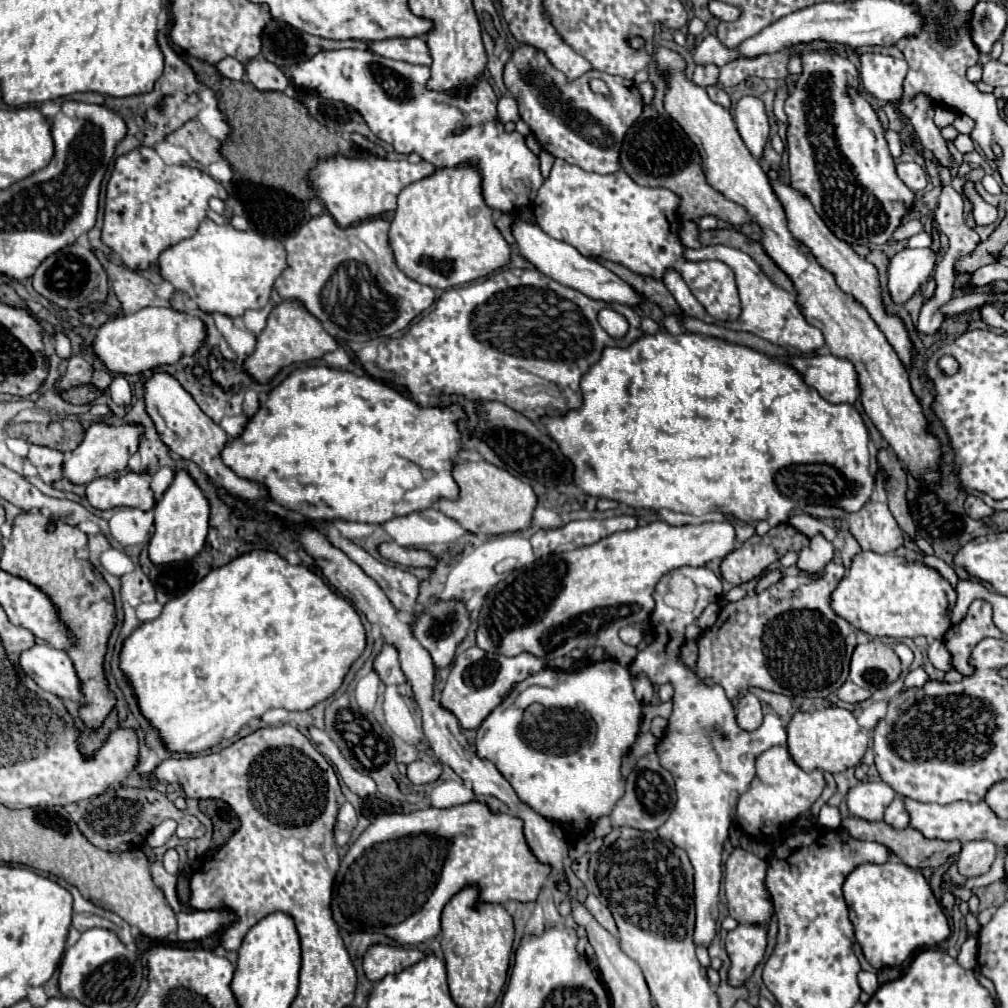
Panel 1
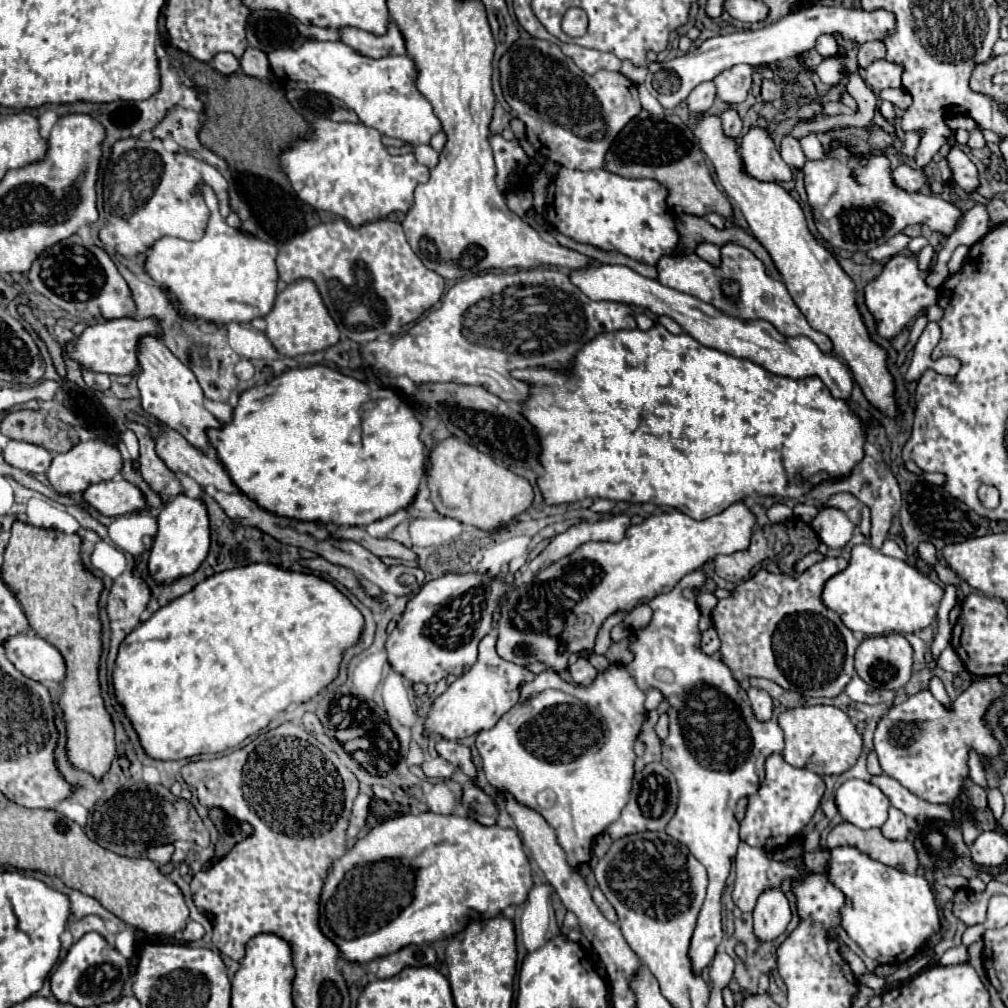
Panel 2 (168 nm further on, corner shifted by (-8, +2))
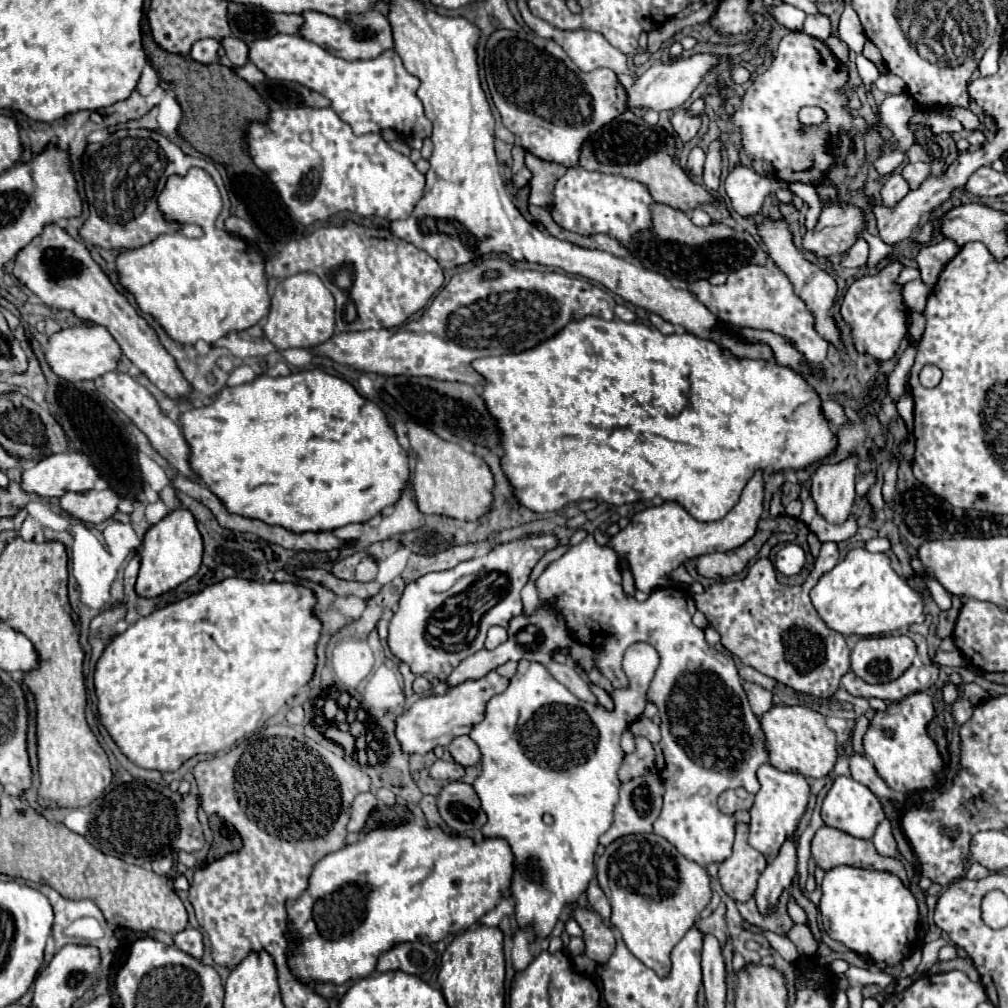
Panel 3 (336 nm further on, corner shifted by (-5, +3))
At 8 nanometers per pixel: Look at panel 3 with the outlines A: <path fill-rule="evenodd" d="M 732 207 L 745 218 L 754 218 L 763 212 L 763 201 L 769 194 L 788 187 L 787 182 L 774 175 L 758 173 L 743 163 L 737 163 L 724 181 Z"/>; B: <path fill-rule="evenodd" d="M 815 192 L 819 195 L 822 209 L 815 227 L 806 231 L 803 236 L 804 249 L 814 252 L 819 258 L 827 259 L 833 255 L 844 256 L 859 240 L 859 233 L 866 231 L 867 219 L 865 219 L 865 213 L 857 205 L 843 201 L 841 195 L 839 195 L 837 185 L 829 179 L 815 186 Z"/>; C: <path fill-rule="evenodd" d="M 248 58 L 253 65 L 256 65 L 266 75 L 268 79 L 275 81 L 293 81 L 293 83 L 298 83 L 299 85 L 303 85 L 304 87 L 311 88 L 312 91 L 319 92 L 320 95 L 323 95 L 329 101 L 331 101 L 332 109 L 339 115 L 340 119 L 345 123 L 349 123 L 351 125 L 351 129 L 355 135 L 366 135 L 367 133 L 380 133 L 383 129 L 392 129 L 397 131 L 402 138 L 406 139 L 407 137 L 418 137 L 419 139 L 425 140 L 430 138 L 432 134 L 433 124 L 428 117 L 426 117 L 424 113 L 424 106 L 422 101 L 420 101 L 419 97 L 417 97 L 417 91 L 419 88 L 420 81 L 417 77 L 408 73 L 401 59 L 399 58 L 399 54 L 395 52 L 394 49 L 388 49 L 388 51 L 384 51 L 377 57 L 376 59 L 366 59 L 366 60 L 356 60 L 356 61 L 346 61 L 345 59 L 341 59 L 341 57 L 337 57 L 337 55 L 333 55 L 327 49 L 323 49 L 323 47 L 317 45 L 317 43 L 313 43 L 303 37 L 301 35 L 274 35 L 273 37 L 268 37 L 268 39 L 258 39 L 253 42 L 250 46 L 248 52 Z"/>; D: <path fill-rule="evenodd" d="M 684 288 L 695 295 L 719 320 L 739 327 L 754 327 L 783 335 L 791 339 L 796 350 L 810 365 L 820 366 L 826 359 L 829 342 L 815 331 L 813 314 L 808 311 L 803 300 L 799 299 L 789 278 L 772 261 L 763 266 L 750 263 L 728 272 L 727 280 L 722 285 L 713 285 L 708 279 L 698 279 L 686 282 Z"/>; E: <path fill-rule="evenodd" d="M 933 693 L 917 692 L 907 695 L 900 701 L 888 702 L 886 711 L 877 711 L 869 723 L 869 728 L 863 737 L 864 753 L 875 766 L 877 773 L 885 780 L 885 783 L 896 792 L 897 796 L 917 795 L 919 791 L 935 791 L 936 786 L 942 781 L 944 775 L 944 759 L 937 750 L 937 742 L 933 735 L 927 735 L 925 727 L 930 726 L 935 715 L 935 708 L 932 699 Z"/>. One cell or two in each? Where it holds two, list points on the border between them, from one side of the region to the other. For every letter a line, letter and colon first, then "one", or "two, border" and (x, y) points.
A: one
B: one
C: one
D: one
E: one

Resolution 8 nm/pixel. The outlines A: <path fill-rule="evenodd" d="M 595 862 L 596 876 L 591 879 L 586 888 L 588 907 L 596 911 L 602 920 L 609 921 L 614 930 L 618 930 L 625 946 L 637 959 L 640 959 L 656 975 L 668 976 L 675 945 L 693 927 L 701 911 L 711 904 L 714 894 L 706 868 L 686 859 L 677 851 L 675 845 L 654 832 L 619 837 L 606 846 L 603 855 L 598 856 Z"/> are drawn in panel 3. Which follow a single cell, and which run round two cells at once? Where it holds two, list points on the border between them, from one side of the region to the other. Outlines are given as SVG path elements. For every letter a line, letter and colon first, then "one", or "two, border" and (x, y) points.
A: two, border (596, 877), (597, 884), (606, 896), (611, 909), (609, 920)

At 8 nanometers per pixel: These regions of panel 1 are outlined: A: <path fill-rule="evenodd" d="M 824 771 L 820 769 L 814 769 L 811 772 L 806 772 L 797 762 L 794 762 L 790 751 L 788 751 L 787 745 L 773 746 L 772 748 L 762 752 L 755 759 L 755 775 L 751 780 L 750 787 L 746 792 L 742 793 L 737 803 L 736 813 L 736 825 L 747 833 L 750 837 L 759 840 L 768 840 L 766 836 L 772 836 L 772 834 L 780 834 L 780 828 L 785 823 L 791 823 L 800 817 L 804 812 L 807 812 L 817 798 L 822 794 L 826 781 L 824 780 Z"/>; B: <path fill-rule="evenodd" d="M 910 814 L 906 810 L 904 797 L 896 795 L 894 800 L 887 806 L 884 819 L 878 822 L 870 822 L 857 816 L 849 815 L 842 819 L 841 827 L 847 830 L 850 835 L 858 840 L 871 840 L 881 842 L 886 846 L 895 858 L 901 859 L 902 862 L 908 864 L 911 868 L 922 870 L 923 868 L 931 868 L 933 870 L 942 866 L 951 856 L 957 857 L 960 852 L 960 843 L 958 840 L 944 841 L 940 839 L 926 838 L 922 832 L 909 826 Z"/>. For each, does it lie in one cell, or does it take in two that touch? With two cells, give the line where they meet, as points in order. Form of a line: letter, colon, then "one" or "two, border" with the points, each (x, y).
A: one
B: two, border (882, 819), (899, 828), (908, 825)

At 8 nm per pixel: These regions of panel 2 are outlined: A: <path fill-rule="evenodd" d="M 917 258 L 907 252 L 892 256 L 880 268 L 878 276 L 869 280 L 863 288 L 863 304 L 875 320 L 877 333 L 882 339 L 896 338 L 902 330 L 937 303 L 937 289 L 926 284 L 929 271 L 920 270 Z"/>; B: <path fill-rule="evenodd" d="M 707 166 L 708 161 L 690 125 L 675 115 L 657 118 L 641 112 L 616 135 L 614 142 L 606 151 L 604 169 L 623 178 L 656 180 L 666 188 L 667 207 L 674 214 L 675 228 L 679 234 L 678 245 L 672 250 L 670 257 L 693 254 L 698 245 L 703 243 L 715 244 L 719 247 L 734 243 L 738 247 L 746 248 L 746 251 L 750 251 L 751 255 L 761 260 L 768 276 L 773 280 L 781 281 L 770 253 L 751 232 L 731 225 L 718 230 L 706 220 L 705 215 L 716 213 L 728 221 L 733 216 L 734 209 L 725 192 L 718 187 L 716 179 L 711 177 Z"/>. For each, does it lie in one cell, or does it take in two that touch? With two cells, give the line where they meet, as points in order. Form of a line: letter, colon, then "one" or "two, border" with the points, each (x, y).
A: one
B: two, border (674, 215), (682, 212), (704, 217)

